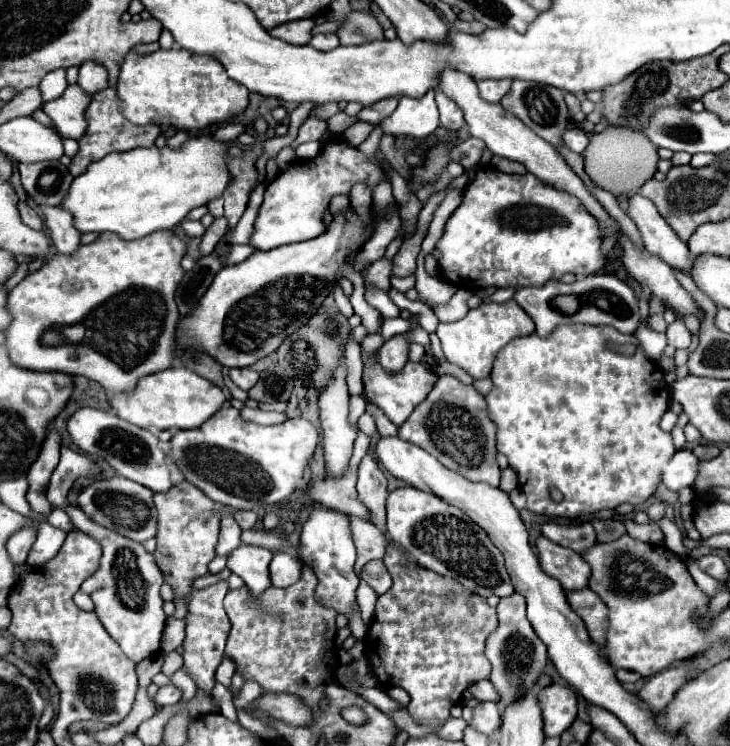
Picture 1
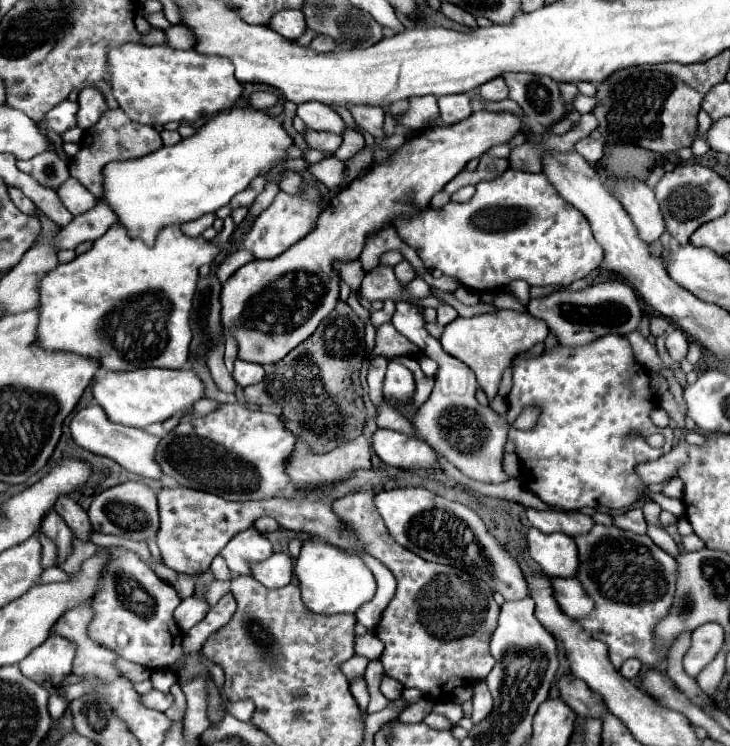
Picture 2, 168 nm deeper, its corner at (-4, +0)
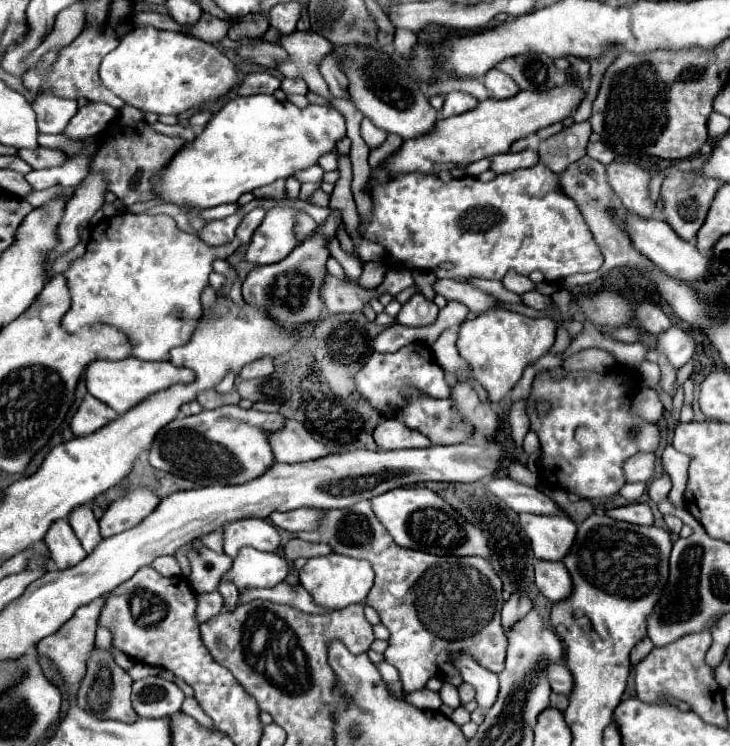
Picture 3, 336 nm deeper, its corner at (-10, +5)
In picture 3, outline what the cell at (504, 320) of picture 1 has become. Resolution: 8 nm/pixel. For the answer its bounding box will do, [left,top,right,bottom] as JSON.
[457,310,555,404]

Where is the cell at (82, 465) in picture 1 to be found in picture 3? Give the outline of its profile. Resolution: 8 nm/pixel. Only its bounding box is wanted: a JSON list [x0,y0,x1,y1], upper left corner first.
[69,504,101,554]

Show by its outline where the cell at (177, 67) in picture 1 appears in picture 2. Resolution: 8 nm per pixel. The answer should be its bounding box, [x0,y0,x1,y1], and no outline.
[109,43,243,127]

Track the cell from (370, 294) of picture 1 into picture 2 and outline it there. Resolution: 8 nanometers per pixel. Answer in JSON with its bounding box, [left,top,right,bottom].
[391,301,509,483]

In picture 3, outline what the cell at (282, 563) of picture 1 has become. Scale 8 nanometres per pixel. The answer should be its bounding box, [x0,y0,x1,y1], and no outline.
[221,548,289,592]

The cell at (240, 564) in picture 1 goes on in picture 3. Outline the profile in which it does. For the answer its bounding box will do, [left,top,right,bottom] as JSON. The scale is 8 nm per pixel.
[223,518,279,558]

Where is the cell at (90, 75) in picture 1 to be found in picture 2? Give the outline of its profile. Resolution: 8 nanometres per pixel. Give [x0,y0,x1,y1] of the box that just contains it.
[77,87,105,131]

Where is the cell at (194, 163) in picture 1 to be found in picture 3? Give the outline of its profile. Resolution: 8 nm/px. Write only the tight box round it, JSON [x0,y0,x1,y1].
[155,94,345,208]

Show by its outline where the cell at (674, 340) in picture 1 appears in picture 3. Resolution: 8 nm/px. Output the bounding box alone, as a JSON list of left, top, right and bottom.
[655,326,695,372]

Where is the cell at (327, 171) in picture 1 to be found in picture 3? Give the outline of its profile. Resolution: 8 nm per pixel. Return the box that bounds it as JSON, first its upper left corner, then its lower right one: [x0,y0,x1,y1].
[245,208,297,266]

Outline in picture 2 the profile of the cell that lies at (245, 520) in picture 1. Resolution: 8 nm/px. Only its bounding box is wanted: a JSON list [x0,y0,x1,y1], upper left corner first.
[253,517,279,533]

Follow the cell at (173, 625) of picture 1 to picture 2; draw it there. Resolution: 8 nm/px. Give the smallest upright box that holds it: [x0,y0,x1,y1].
[205,581,230,607]

